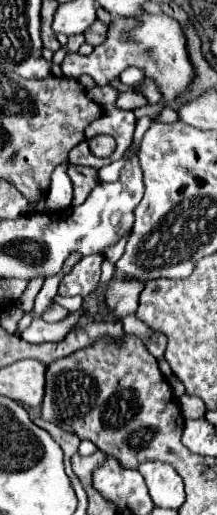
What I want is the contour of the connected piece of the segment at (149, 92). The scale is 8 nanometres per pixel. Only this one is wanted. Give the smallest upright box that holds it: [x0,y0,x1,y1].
[142,79,162,103]

